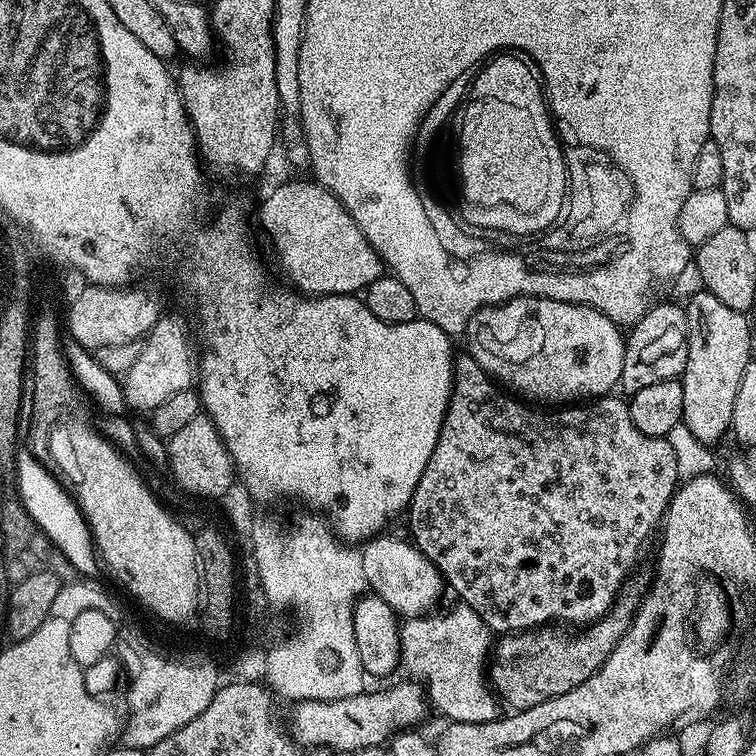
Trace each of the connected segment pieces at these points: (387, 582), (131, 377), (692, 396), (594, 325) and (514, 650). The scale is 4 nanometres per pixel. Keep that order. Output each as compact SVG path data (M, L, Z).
M388 535L369 539L361 549L368 588L401 617L425 615L439 605L437 602L446 590L446 581L437 567L411 541Z
M161 315L159 322L143 337L134 366L124 373L124 403L136 412L151 414L178 390L192 388L198 376L198 352L192 349L192 336L180 316Z
M697 290L692 301L686 304L688 314L688 353L684 375L680 380L682 386L682 410L684 418L682 423L698 438L698 442L709 446L716 443L725 435L729 435L734 414L734 398L738 395L738 385L742 383L742 373L746 366L754 359L752 352L752 328L748 325L749 317L738 310L730 310L723 302L718 302L714 294Z
M519 296L513 300L508 300L505 304L493 304L482 309L478 314L474 314L474 318L468 323L467 340L467 351L478 362L478 366L482 366L482 370L487 372L493 381L499 382L505 389L515 393L517 397L523 398L528 402L535 402L540 406L572 406L577 402L588 402L593 398L603 398L613 391L612 387L615 389L619 385L626 336L622 331L621 325L615 324L613 320L606 318L606 314L602 314L593 308L587 308L581 304L571 304L570 302L548 300L544 296Z
M625 587L602 619L579 630L541 626L526 632L501 635L491 649L490 663L486 668L492 691L507 707L509 704L509 709L523 710L550 698L558 698L558 694L566 694L566 690L574 690L574 686L582 686L586 678L603 666L614 646L618 646L622 634L626 634L636 617L641 599L641 589Z

